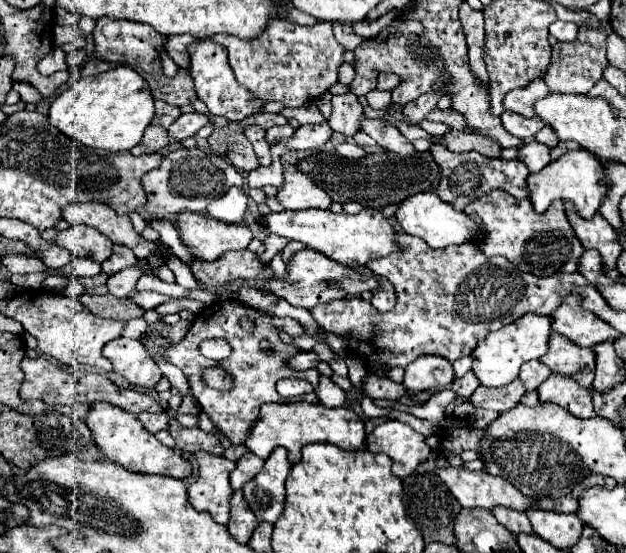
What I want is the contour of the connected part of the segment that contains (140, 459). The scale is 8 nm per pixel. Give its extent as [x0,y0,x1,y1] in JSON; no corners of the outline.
[85,402,193,480]

